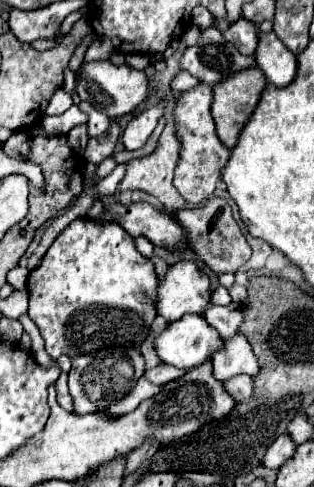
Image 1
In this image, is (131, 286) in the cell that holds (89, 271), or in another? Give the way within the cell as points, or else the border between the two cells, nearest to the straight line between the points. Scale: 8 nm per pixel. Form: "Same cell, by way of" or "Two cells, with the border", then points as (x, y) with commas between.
Same cell, by way of (113, 289)

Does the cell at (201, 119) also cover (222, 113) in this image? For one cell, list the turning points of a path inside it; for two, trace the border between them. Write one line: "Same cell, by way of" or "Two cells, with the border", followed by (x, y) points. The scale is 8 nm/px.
Two cells, with the border (212, 86), (213, 100), (211, 105), (211, 113), (216, 125), (216, 132), (219, 136), (219, 139), (223, 142), (223, 145), (226, 145), (231, 150)

